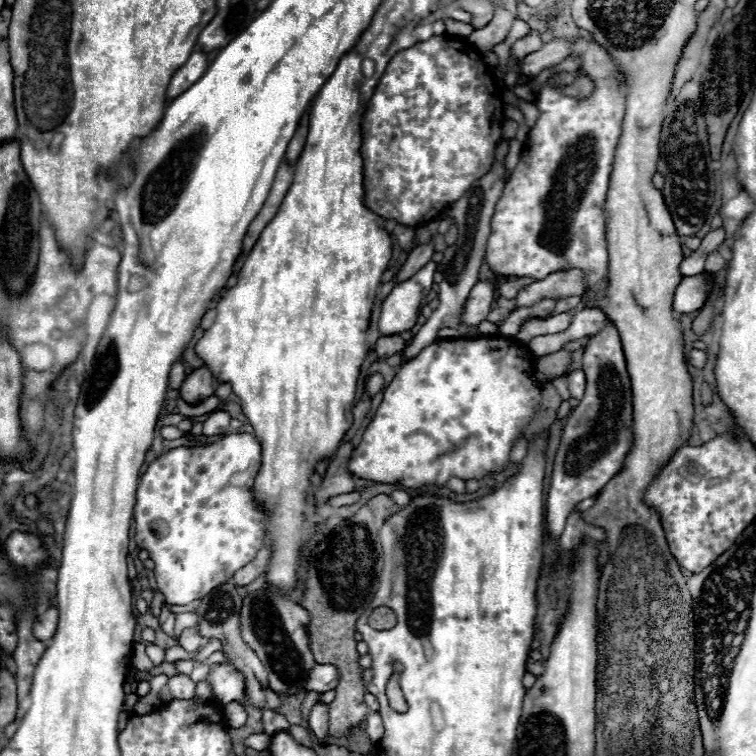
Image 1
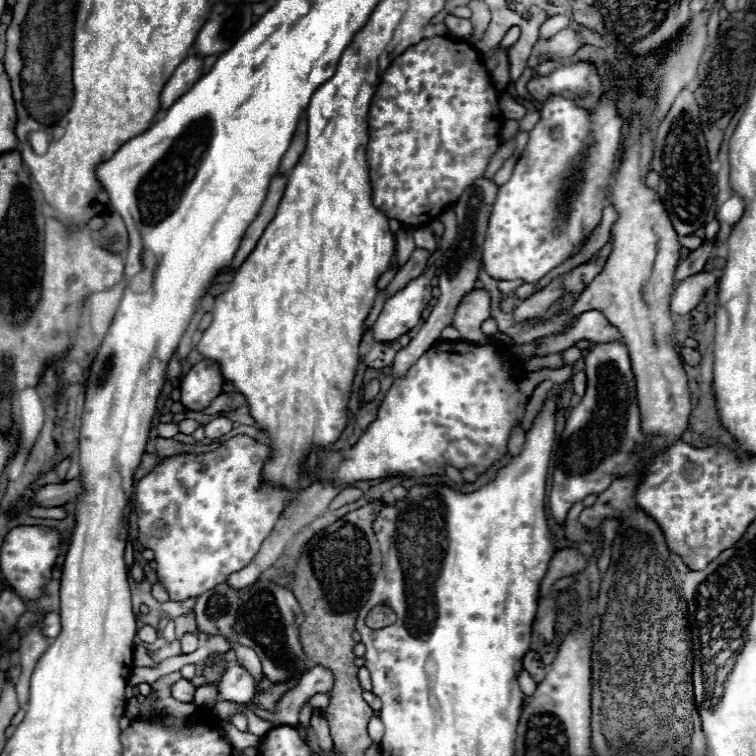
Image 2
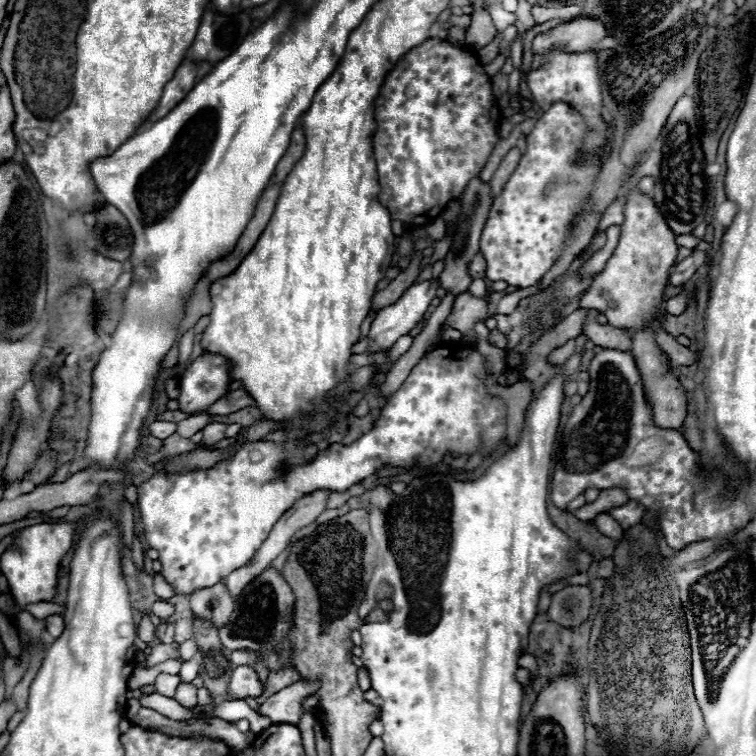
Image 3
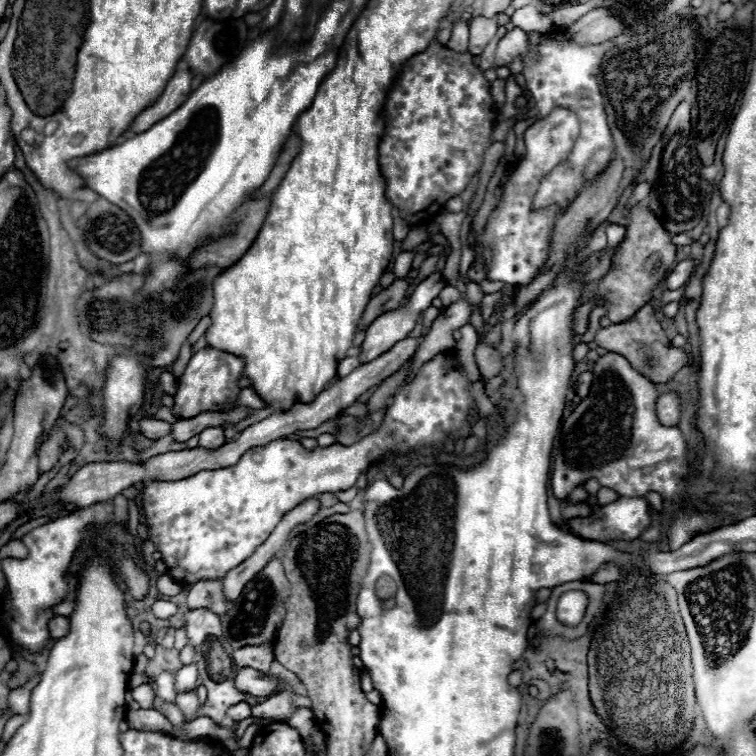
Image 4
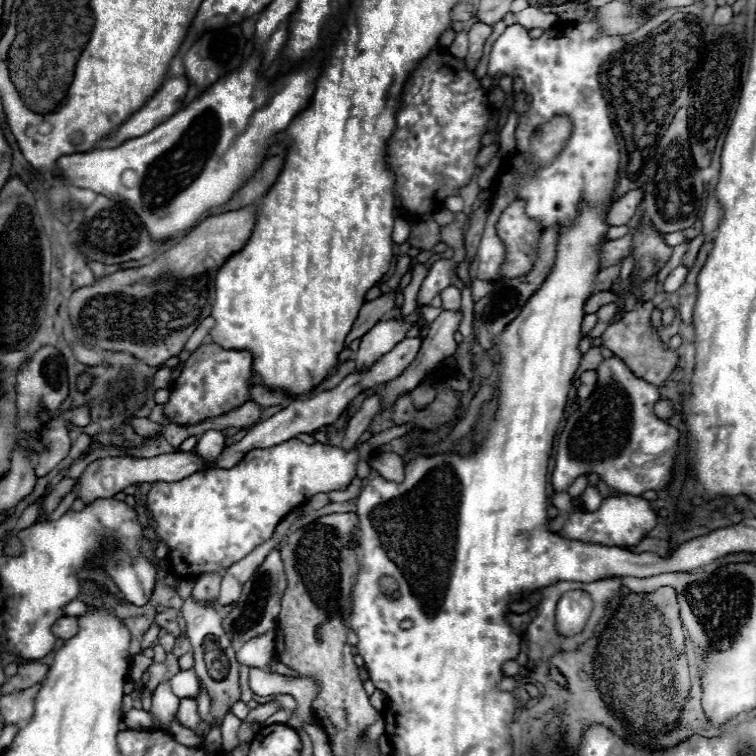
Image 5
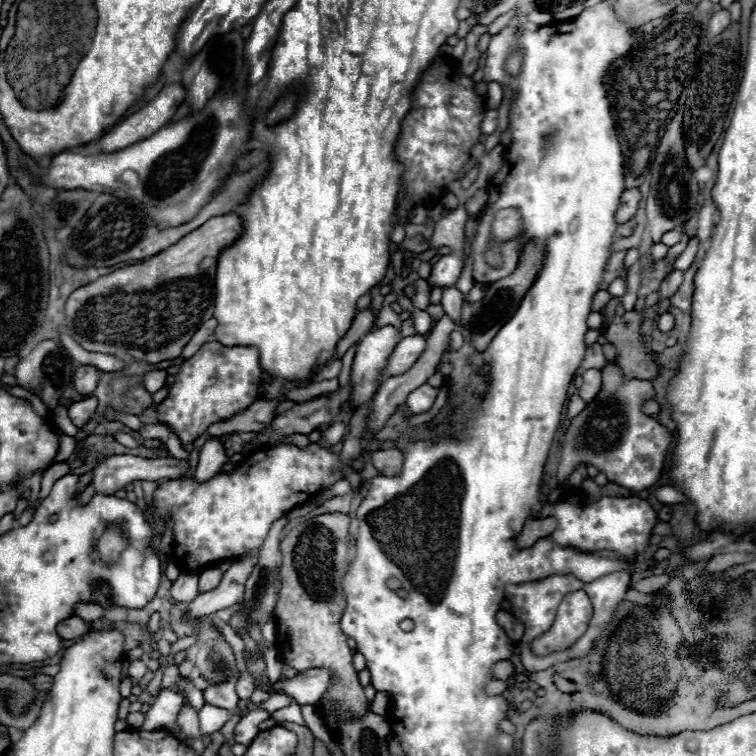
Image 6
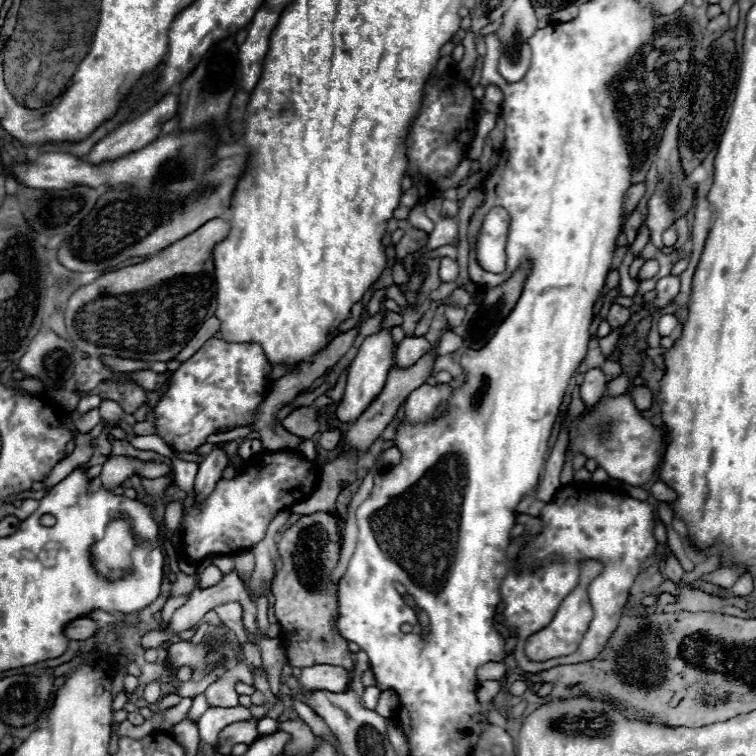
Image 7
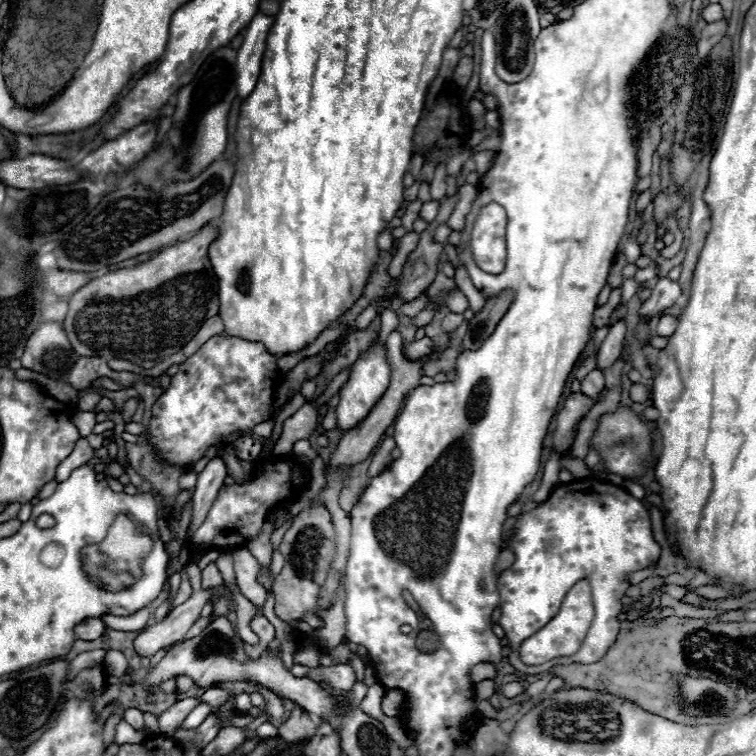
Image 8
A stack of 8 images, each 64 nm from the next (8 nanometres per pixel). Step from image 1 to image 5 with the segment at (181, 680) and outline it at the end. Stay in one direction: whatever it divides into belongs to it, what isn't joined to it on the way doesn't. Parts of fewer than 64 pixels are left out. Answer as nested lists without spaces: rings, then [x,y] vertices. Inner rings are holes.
[[[182,698],[180,708],[178,708],[178,722],[180,722],[184,728],[196,730],[198,722],[200,722],[200,716],[198,716],[198,708],[196,708],[196,702],[194,702],[194,700]]]

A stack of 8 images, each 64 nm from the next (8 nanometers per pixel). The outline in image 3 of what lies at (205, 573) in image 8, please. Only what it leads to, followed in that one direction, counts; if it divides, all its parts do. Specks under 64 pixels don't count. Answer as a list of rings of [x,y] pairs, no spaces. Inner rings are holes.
[[[222,582],[210,588],[200,588],[190,594],[190,610],[196,616],[204,616],[212,620],[218,628],[228,622],[232,608],[234,608],[234,598],[228,594]]]

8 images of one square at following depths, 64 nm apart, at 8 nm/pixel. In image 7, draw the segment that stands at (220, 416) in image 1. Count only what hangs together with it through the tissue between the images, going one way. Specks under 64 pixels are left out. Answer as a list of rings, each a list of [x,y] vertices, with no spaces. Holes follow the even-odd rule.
[[[214,448],[214,450],[204,458],[204,462],[202,462],[200,468],[198,468],[196,480],[194,480],[196,500],[198,500],[200,504],[204,504],[204,500],[214,492],[214,488],[216,488],[218,480],[222,478],[226,466],[228,466],[228,456],[226,456],[220,448]]]

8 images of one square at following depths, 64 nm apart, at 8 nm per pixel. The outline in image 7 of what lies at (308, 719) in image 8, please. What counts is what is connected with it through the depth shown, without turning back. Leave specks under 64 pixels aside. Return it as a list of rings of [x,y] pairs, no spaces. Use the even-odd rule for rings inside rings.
[[[300,718],[278,724],[278,730],[290,734],[292,740],[290,740],[290,744],[288,744],[288,750],[290,750],[292,754],[308,754],[308,752],[312,752],[312,748],[316,746],[316,736],[314,736],[314,732],[312,732],[310,726],[308,726],[304,720],[300,720]]]

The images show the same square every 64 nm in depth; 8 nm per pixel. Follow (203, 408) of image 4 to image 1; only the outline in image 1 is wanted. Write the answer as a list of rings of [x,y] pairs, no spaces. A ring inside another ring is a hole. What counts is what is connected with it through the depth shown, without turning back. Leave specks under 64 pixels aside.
[[[204,364],[204,366],[192,370],[192,372],[184,378],[184,382],[182,382],[182,386],[180,386],[180,396],[182,396],[182,400],[184,400],[186,404],[196,406],[196,404],[200,404],[202,400],[214,396],[214,392],[216,392],[218,386],[220,386],[220,380],[214,378],[214,374],[210,372],[210,368]]]

